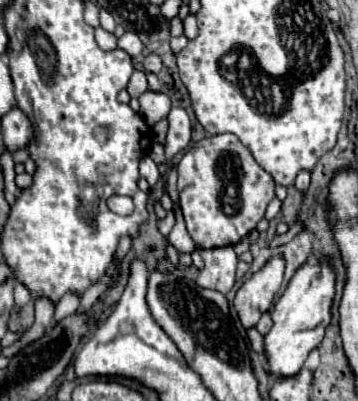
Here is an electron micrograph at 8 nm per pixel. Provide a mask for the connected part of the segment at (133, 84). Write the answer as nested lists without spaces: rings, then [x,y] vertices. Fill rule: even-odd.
[[[133,71],[131,79],[129,79],[129,85],[127,85],[127,93],[131,97],[139,97],[143,91],[147,89],[147,79],[141,71]]]

